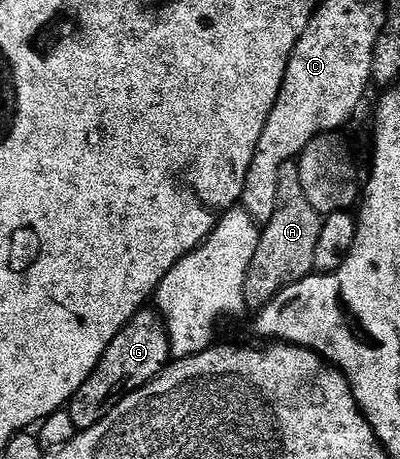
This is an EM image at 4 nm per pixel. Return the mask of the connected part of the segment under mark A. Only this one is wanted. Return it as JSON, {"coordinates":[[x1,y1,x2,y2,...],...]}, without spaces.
{"coordinates":[[298,163,283,164,277,178,277,210,273,210,273,218,262,225,257,254,253,254,253,262,249,262,249,274,245,274,243,289,248,309,264,308,273,302,273,298,277,298,277,294,281,294,281,290,301,282,315,272,313,257,322,225,323,217,317,210,313,210,313,206,309,206,309,198,305,198]]}

